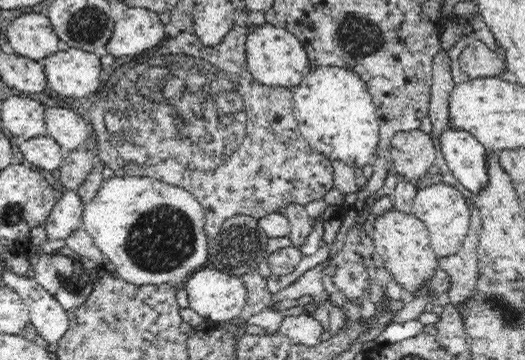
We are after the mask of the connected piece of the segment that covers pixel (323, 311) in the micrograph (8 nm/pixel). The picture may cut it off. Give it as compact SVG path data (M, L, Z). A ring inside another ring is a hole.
M328 260L314 268L314 270L308 270L294 283L272 296L272 305L284 298L298 300L298 298L302 298L302 296L311 296L313 298L312 302L315 305L315 310L311 315L318 321L324 332L330 329L329 307L327 304L326 291L322 283L322 270L324 270L326 264L328 264Z

